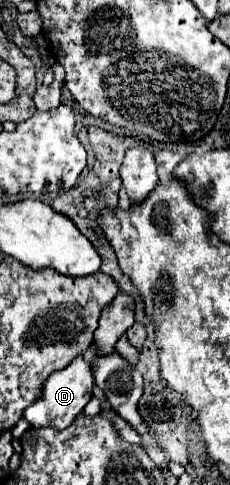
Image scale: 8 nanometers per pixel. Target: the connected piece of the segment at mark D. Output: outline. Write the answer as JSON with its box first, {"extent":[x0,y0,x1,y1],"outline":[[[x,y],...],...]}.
{"extent":[23,356,93,430],"outline":[[[77,356],[67,368],[53,372],[49,376],[49,380],[43,386],[41,398],[29,408],[25,408],[23,418],[33,428],[51,426],[55,430],[65,430],[77,418],[77,414],[83,412],[85,404],[91,400],[91,390],[93,390],[93,370],[89,370],[89,362],[85,362],[83,356]]]}

